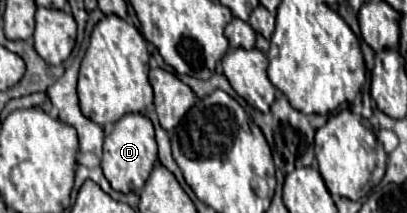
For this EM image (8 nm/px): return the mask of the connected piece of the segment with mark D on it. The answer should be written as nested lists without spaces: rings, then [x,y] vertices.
[[[126,114],[116,124],[114,130],[104,138],[104,154],[102,154],[102,170],[106,180],[114,190],[130,194],[140,192],[144,182],[148,180],[152,166],[158,158],[158,146],[154,140],[154,126],[142,114]]]

